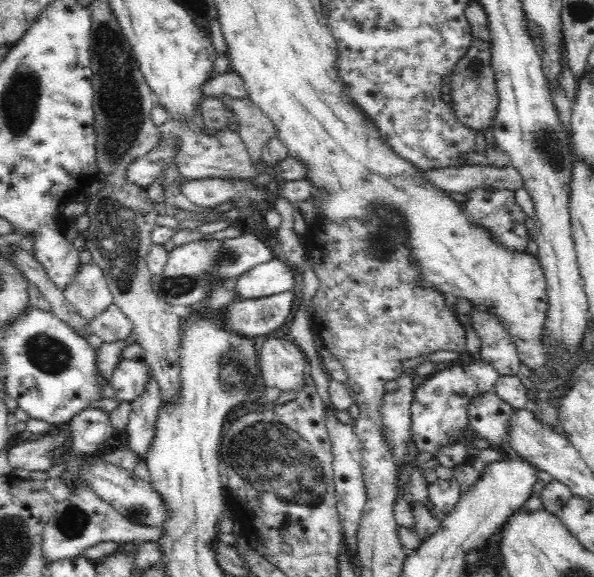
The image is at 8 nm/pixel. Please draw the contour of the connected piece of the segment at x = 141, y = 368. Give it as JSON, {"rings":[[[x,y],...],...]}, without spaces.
{"rings":[[[121,359],[112,373],[110,384],[115,389],[117,400],[131,403],[145,391],[147,379],[147,365],[143,360]]]}

